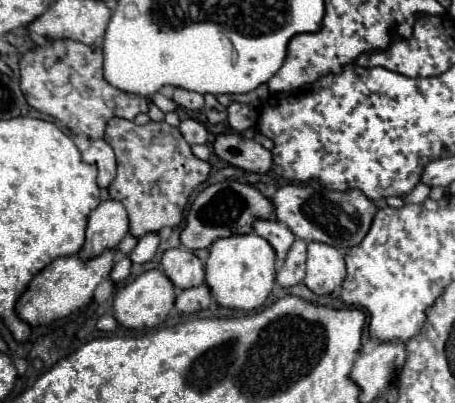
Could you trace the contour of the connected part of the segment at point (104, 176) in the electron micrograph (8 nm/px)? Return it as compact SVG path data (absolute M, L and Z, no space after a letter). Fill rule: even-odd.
M102 138L90 140L88 150L82 152L82 160L98 168L98 186L108 188L116 176L116 156L110 144Z

